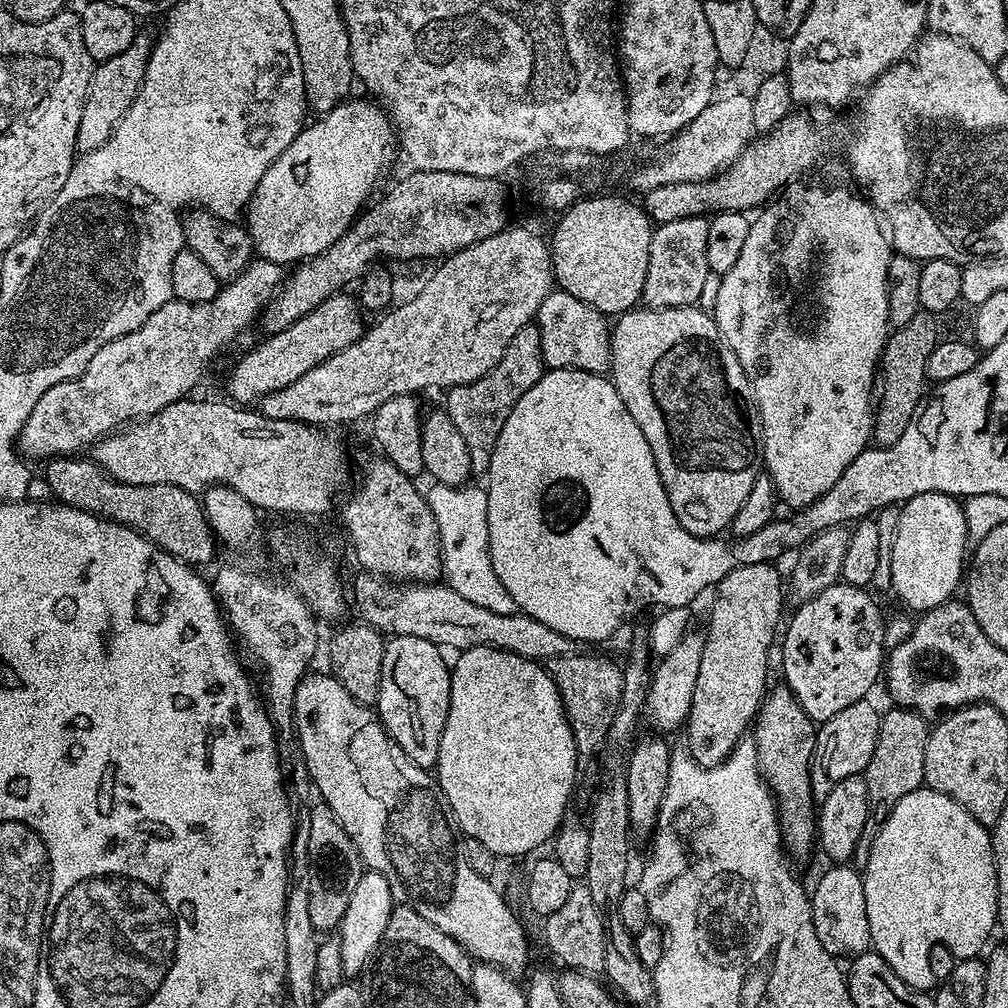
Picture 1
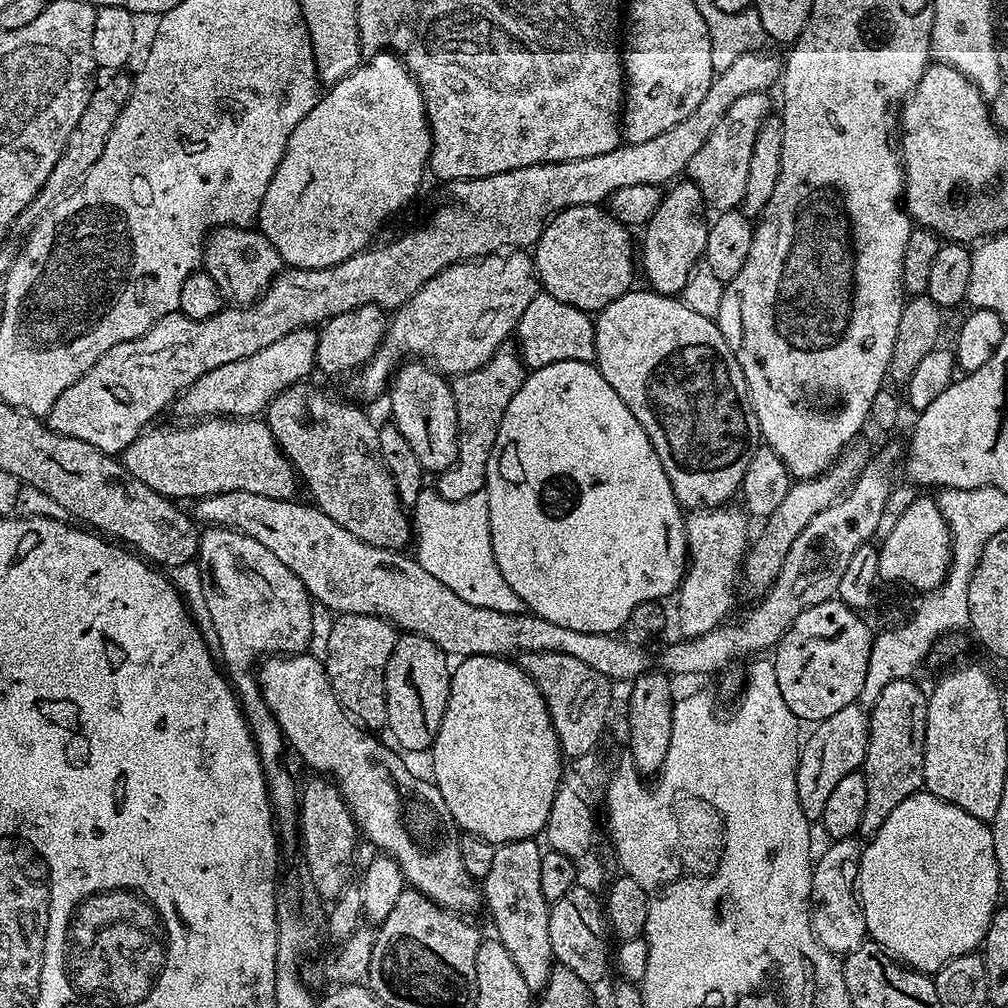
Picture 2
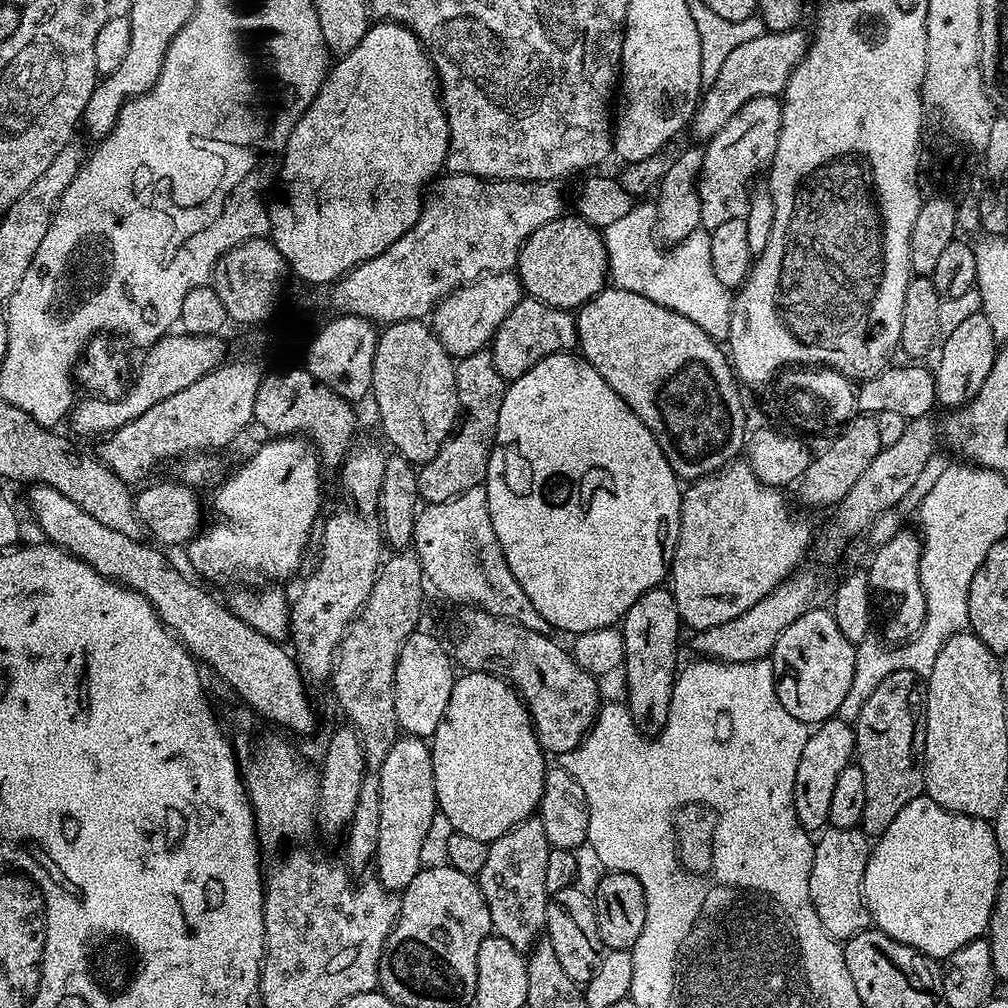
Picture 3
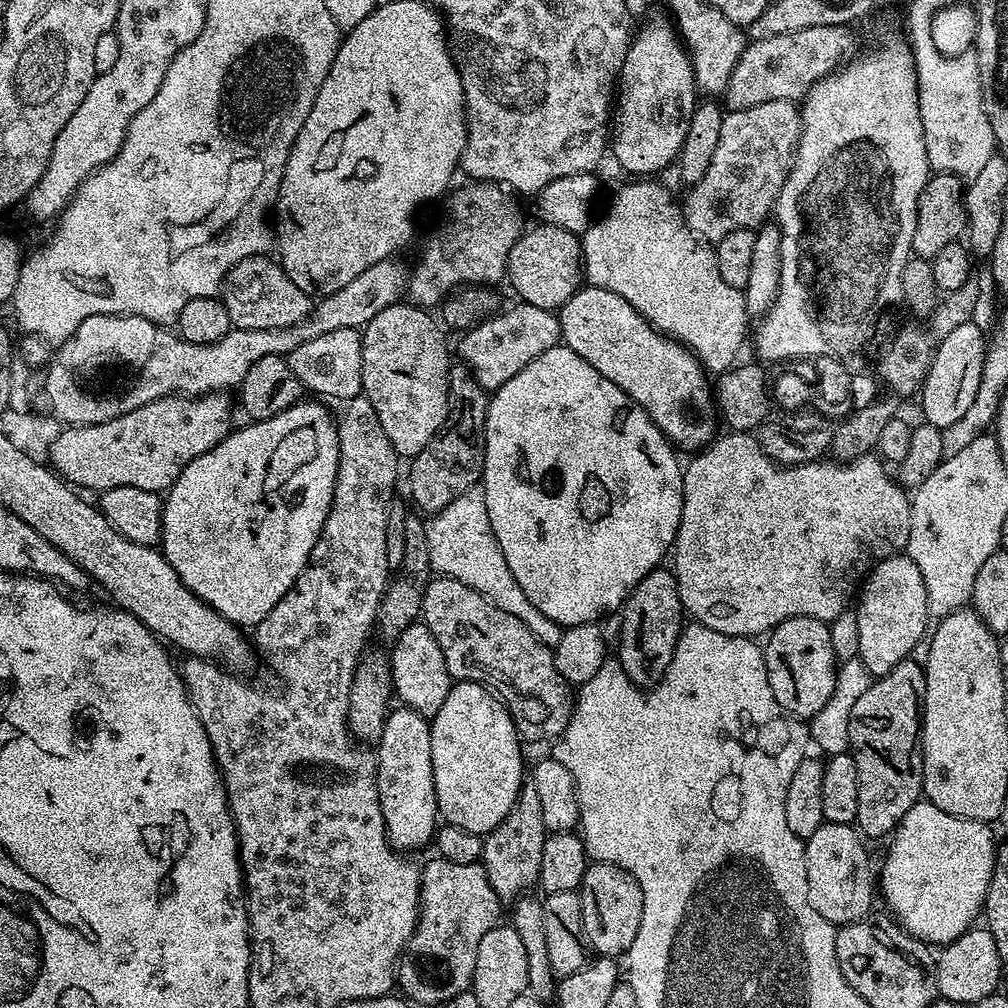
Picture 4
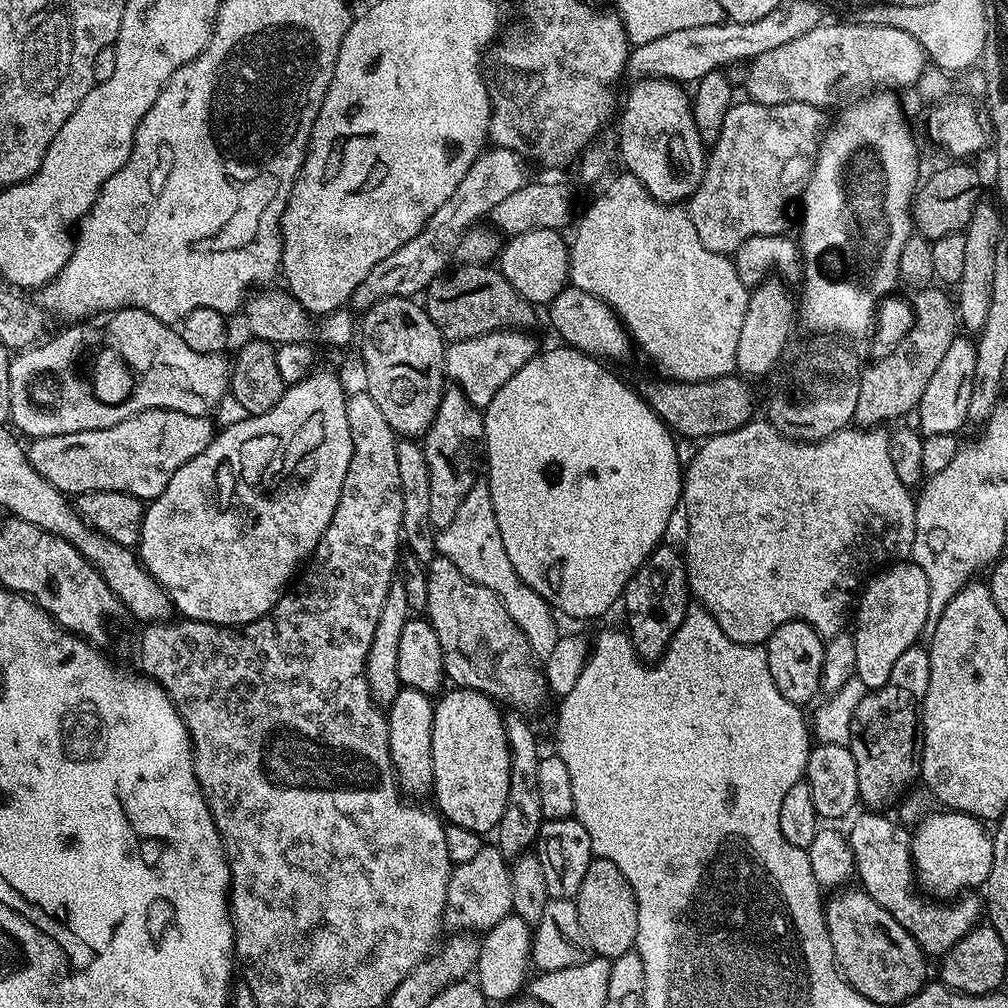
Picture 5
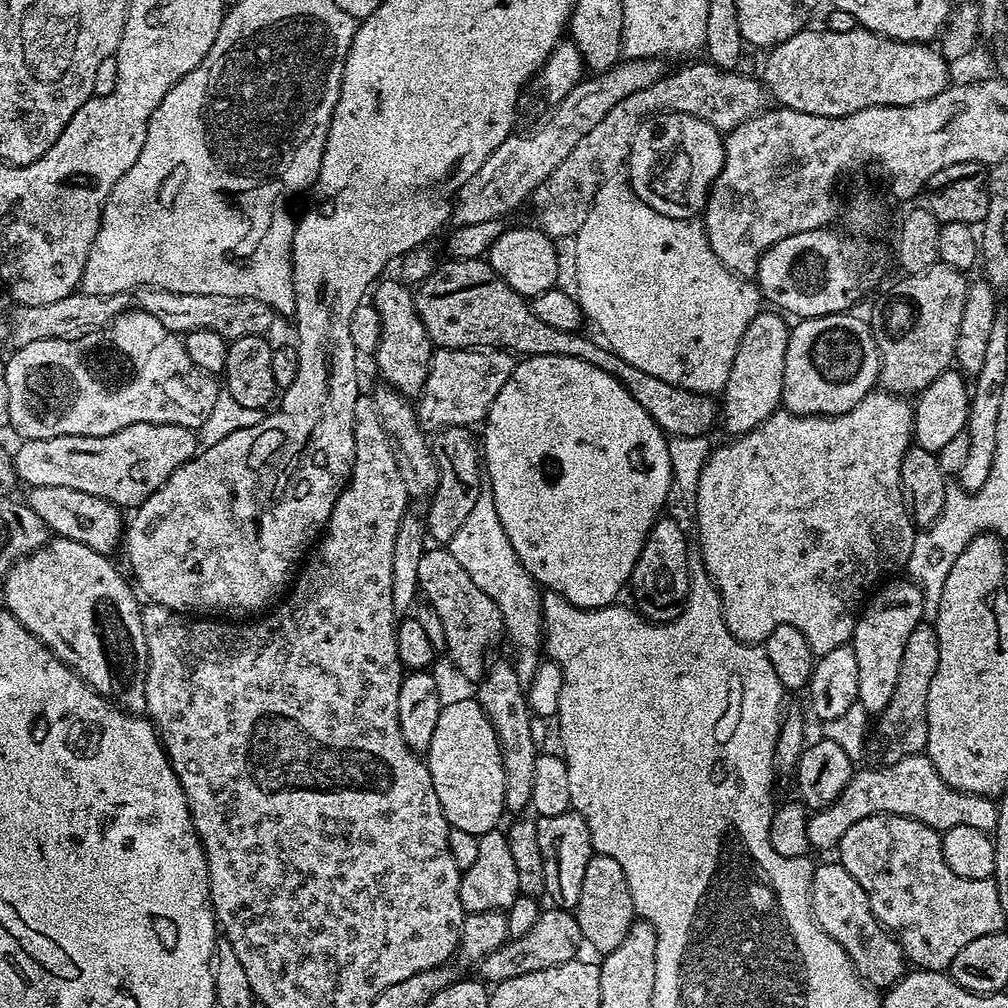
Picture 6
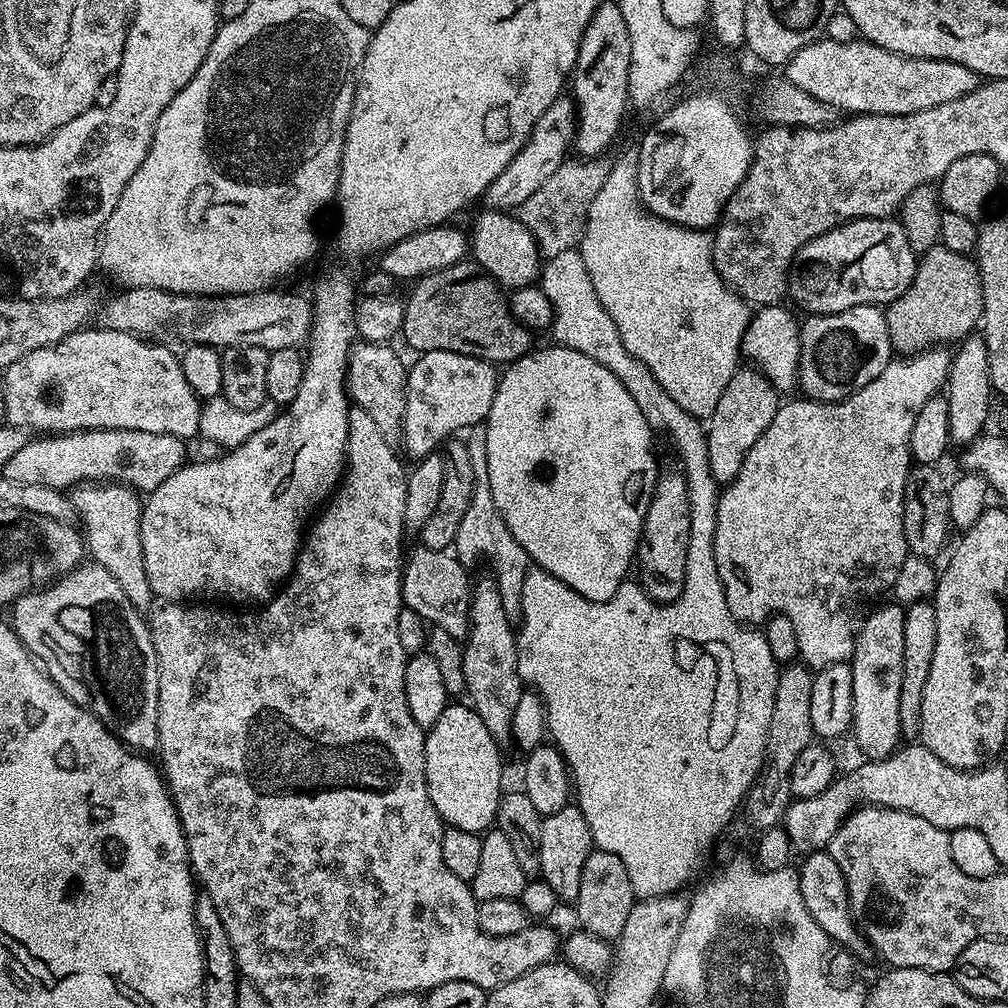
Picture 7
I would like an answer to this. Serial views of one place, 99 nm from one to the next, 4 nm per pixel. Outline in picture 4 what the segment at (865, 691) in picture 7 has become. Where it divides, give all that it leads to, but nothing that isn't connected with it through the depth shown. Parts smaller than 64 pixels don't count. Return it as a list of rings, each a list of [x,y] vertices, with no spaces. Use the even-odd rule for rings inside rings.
[[[907,554],[878,560],[859,589],[859,600],[860,608],[855,609],[860,634],[858,658],[873,678],[879,678],[909,659],[913,655],[912,651],[919,646],[920,639],[922,644],[929,631],[928,591],[926,582],[922,582],[922,570],[918,570],[916,563]]]

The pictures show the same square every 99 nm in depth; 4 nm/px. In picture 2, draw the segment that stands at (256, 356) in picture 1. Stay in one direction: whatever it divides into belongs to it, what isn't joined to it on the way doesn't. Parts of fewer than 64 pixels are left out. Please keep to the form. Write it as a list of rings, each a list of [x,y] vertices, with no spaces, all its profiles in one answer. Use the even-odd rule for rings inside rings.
[[[299,328],[278,342],[250,354],[250,358],[238,358],[238,362],[226,362],[210,374],[202,374],[177,399],[174,408],[184,418],[256,418],[267,409],[269,402],[291,384],[301,383],[316,363],[317,333],[312,328]]]

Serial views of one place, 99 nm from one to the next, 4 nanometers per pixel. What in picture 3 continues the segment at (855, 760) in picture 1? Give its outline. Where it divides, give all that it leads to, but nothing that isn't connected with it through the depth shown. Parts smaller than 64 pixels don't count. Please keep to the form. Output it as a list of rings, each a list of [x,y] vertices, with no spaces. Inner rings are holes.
[[[833,718],[815,725],[808,733],[806,746],[802,746],[802,758],[798,758],[798,770],[794,774],[794,814],[809,834],[816,834],[828,824],[830,797],[838,783],[838,774],[853,763],[856,751],[856,734],[847,720]]]

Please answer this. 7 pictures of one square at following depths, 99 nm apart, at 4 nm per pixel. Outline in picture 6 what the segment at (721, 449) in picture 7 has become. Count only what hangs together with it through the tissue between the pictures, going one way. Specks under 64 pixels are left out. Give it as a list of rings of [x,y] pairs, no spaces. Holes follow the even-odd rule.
[[[761,310],[750,326],[746,326],[746,334],[742,334],[742,342],[738,342],[738,354],[734,354],[734,366],[730,366],[730,378],[726,378],[722,393],[722,428],[724,424],[729,437],[754,430],[781,407],[789,331],[789,321],[776,310]]]

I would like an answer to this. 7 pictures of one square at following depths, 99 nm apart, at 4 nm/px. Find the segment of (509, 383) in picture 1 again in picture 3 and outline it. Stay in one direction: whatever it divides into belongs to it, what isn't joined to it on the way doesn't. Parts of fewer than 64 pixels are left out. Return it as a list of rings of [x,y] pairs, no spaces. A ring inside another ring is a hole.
[[[491,351],[475,352],[455,361],[458,410],[452,433],[440,448],[440,453],[430,462],[419,465],[416,473],[418,497],[424,504],[446,502],[488,479],[488,455],[496,438],[498,410],[502,410],[502,398],[506,381],[498,374]]]

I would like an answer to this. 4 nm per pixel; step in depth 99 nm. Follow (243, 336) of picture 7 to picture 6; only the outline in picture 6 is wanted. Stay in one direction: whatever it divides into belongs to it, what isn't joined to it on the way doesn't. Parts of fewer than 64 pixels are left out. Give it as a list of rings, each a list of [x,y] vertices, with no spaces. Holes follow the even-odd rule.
[[[138,288],[133,292],[118,294],[86,294],[77,290],[71,296],[58,298],[58,302],[46,302],[46,306],[13,307],[8,320],[8,340],[13,349],[30,346],[30,342],[43,340],[73,340],[106,328],[114,318],[133,309],[150,314],[166,326],[168,332],[187,334],[194,330],[214,330],[226,341],[243,336],[264,336],[272,328],[274,313],[266,302],[254,298],[226,298],[226,294],[174,294],[161,288]]]

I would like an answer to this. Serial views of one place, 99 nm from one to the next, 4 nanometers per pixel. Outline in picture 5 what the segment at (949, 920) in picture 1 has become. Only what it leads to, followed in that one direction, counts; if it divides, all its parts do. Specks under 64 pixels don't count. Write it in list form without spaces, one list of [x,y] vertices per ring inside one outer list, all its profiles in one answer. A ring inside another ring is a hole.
[[[939,810],[931,816],[925,815],[915,825],[912,832],[912,867],[916,870],[916,879],[919,887],[925,893],[936,898],[955,898],[976,887],[987,885],[988,875],[992,869],[992,838],[987,828],[974,816],[965,812]]]

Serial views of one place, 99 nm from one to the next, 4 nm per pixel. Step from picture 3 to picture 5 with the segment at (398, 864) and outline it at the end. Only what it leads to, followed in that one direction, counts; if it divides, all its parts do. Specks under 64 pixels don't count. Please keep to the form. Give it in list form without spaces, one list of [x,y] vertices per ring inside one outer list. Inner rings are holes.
[[[401,687],[392,704],[387,705],[390,758],[400,781],[401,792],[412,798],[424,798],[434,782],[434,710],[433,697],[426,692]]]

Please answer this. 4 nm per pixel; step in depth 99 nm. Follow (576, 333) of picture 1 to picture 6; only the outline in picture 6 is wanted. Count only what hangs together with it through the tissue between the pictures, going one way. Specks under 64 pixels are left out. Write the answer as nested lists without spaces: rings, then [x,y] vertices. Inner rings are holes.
[[[436,348],[424,388],[414,404],[421,428],[467,428],[487,421],[498,390],[506,386],[516,366],[513,353],[503,348]]]

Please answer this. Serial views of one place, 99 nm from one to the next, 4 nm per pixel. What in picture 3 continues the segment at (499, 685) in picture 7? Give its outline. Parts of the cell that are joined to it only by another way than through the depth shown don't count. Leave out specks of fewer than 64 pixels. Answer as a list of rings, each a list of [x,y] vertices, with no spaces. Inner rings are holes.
[[[533,814],[488,845],[486,866],[482,866],[478,877],[482,898],[486,898],[486,906],[490,910],[492,932],[506,938],[510,946],[522,953],[527,953],[545,931],[546,910],[550,899],[550,893],[546,890],[546,858],[549,847],[540,817]]]

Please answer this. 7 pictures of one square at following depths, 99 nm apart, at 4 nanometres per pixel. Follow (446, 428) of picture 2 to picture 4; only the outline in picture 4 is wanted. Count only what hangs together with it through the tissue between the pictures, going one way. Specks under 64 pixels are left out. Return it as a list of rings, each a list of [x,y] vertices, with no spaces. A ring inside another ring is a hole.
[[[397,302],[382,310],[382,314],[374,314],[374,318],[362,329],[362,392],[374,406],[378,422],[382,422],[382,430],[386,430],[386,438],[390,438],[396,455],[400,458],[411,458],[424,451],[448,420],[448,344],[444,341],[445,329],[438,320],[436,325],[432,315],[431,311],[411,302]]]

